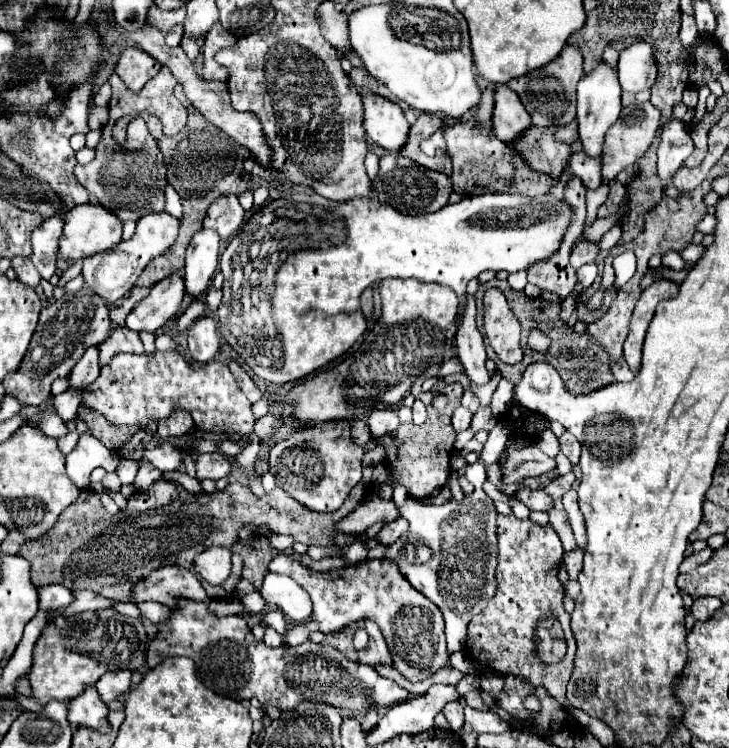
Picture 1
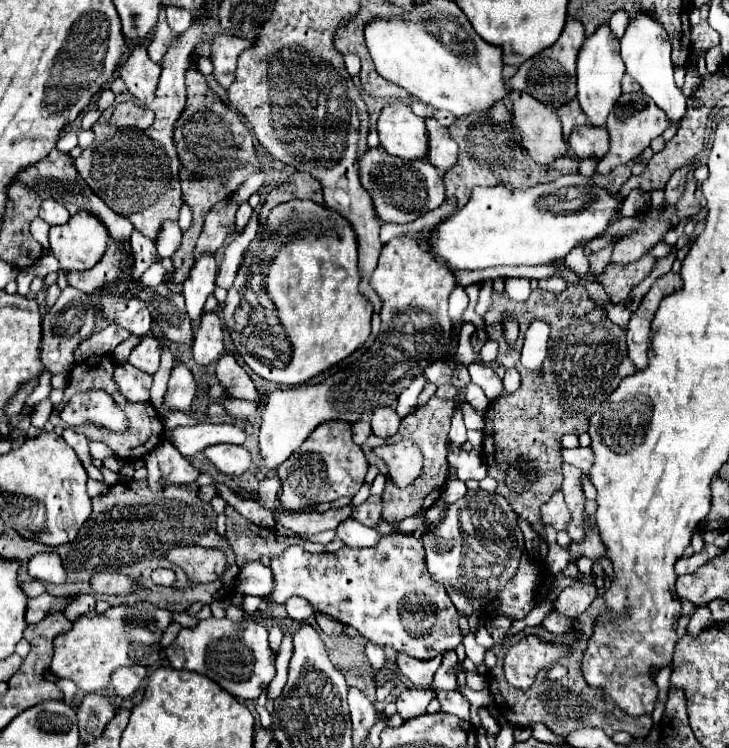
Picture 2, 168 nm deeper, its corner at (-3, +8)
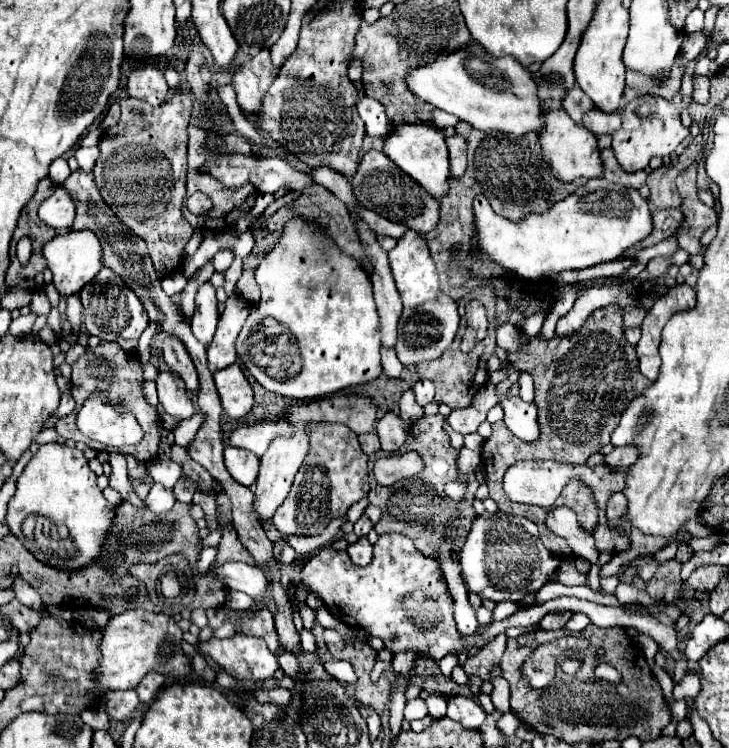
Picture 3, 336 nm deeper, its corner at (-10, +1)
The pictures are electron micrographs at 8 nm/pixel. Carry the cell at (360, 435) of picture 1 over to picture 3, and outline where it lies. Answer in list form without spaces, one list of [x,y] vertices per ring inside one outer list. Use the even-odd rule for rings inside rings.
[[[374,431],[360,435],[360,445],[362,445],[362,451],[366,455],[374,455],[380,451],[380,441],[378,441],[378,435]]]

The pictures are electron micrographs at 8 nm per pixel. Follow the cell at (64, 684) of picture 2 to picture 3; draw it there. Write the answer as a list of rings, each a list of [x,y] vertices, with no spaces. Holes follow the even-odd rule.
[[[88,709],[82,713],[82,719],[96,731],[110,731],[110,717],[104,709]]]

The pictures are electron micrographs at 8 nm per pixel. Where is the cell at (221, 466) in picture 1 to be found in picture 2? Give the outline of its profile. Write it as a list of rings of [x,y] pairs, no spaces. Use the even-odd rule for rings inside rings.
[[[235,444],[209,446],[209,450],[205,450],[203,454],[223,474],[239,476],[251,466],[251,456],[243,446],[235,446]]]

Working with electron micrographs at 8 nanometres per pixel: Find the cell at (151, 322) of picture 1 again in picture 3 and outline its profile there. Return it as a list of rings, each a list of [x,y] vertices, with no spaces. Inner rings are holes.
[[[102,267],[90,285],[84,285],[84,289],[80,291],[80,301],[84,307],[86,331],[90,335],[100,337],[102,341],[118,341],[118,339],[134,341],[142,335],[142,331],[150,323],[140,299],[136,297],[136,293],[128,285],[124,285],[122,277],[116,275],[108,267]]]

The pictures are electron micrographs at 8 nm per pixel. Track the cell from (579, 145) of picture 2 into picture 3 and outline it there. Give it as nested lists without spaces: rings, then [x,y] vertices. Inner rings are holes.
[[[592,107],[584,117],[582,117],[582,125],[586,129],[590,129],[594,135],[602,135],[602,133],[614,133],[616,129],[620,129],[620,115],[622,115],[622,107],[616,109],[616,113],[604,113],[596,107]]]

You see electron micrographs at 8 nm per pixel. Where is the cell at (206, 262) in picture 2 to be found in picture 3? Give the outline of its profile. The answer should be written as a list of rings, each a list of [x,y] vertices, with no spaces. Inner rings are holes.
[[[204,283],[200,287],[200,293],[196,295],[196,311],[190,319],[190,327],[194,337],[202,345],[210,345],[216,325],[218,325],[218,307],[216,307],[216,289],[210,283]]]

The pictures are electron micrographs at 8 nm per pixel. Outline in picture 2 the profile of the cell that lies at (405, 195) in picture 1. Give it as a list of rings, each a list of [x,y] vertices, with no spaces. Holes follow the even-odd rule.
[[[383,146],[361,156],[361,182],[373,198],[381,222],[413,222],[429,210],[435,210],[445,200],[443,174],[427,160],[401,160],[389,156]]]

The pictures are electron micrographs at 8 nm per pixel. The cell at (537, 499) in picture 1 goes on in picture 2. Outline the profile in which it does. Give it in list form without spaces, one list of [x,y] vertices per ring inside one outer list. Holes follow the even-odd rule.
[[[557,490],[551,496],[551,500],[541,506],[541,518],[543,518],[545,524],[551,524],[557,532],[559,530],[565,530],[565,524],[569,522],[569,510],[565,506],[565,500],[563,500],[561,490]]]

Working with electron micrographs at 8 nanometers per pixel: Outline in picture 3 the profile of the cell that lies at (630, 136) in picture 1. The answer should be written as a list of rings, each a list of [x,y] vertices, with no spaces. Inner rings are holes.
[[[642,95],[626,105],[622,113],[622,127],[612,133],[612,149],[622,169],[632,173],[644,169],[654,155],[670,155],[688,135],[690,131],[680,123],[680,111],[674,107],[672,101],[654,95]]]

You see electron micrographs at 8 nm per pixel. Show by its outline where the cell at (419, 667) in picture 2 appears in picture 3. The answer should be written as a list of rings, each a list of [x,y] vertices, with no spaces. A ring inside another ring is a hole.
[[[454,695],[448,699],[448,717],[458,721],[464,729],[480,729],[486,719],[486,713],[476,699]]]

